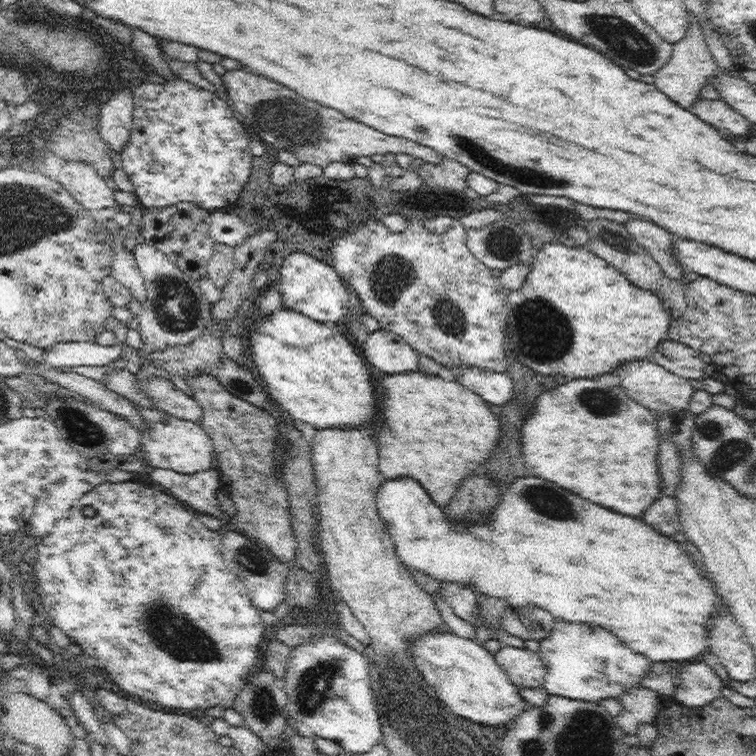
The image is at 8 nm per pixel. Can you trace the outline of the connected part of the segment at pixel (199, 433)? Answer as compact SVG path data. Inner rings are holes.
M133 402L132 405L140 411L142 419L146 421L146 430L142 430L140 436L141 447L139 450L143 450L150 466L169 468L182 474L212 469L215 456L214 443L212 443L210 435L202 429L202 426L172 416L158 408L142 408Z

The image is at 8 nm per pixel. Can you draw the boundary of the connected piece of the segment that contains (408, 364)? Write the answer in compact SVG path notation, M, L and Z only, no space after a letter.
M379 329L368 334L364 342L368 362L386 374L406 374L419 370L421 356L398 334Z

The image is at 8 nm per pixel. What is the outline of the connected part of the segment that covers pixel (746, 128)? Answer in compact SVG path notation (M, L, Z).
M700 98L692 104L692 112L714 128L726 128L734 136L744 136L750 132L751 122L722 99Z

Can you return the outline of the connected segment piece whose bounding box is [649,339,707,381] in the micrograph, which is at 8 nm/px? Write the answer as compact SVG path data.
M667 339L660 343L651 353L651 361L689 381L703 378L707 364L702 362L698 351L674 340Z

